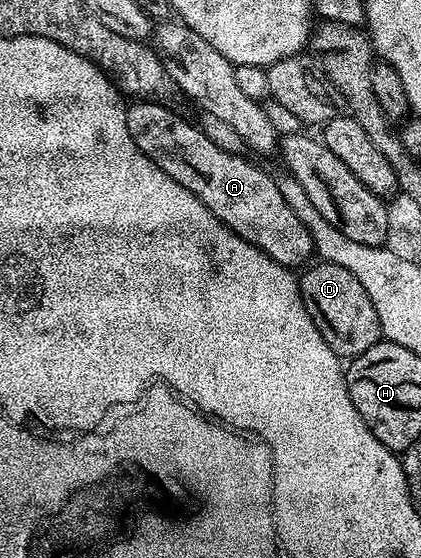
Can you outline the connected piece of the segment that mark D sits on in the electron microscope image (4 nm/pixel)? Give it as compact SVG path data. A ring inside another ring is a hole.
M323 261L315 263L304 271L307 271L304 275L299 276L299 289L305 309L312 315L317 329L334 354L340 359L356 358L381 340L382 328L376 307L352 271Z

